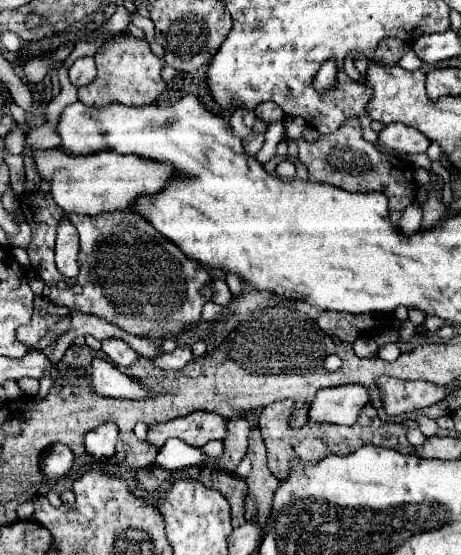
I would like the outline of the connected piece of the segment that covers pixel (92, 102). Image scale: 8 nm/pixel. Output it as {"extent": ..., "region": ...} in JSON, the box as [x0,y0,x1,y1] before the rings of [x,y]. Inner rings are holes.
{"extent":[78,33,166,107],"region":[[[120,33],[112,39],[108,39],[98,53],[94,55],[98,75],[92,83],[84,85],[78,89],[78,97],[82,103],[88,107],[102,107],[106,103],[126,103],[132,107],[148,105],[154,103],[164,91],[166,91],[166,81],[162,79],[162,69],[164,69],[164,59],[156,57],[146,39],[136,39],[130,33]]]}

